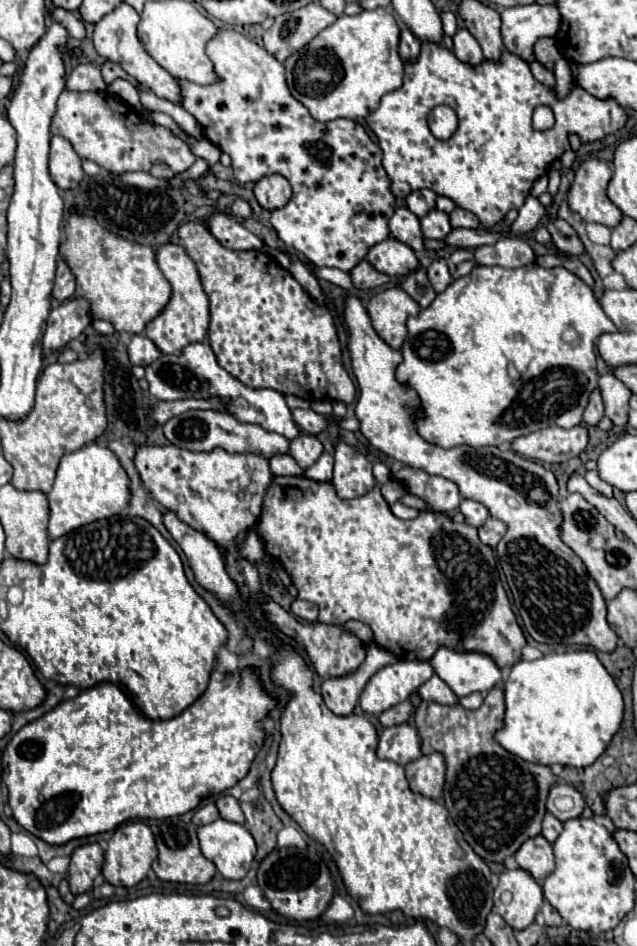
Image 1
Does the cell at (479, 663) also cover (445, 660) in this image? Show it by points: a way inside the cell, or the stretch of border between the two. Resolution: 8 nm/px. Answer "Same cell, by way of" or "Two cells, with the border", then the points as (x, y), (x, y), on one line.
Same cell, by way of (468, 656), (448, 667)

